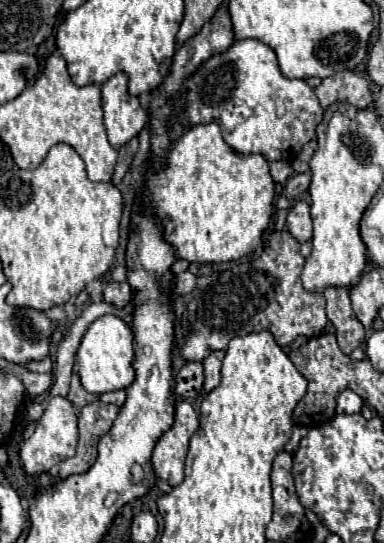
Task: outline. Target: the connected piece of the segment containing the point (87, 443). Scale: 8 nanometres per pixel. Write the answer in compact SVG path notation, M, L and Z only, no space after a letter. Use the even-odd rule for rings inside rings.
M91 402L81 410L77 454L61 462L59 470L61 478L67 478L71 474L83 474L91 468L91 464L97 458L97 442L113 426L117 412L119 412L117 406L103 402Z

